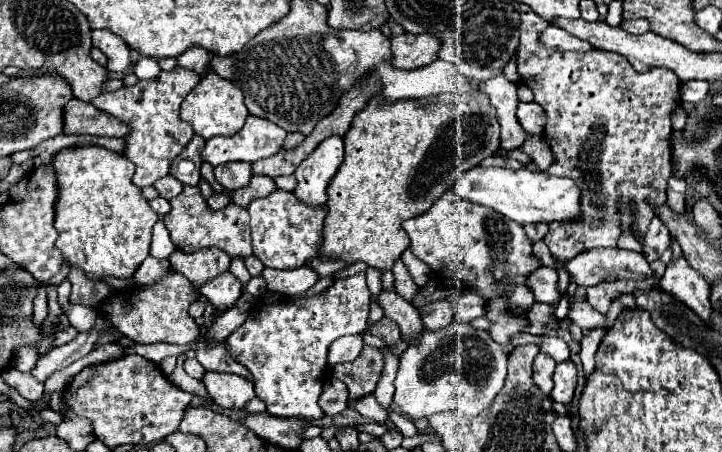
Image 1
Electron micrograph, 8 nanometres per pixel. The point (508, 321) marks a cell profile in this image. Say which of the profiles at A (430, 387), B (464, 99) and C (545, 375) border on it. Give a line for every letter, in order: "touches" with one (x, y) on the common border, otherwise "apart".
A: touches (496, 341)
B: touches (420, 214)
C: apart

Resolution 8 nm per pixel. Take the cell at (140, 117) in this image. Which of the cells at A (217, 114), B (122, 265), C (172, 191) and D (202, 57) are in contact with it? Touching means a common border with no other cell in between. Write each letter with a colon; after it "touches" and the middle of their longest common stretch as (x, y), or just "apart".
A: touches (182, 103)
B: touches (134, 171)
C: touches (161, 178)
D: touches (189, 70)

